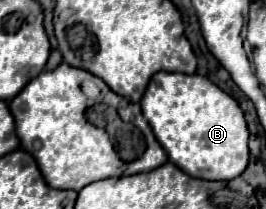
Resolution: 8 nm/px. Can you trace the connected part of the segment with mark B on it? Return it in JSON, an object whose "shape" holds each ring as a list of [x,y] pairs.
{"shape":[[[157,72],[141,98],[145,120],[169,160],[185,174],[203,180],[233,180],[247,168],[250,132],[239,104],[199,74]]]}

